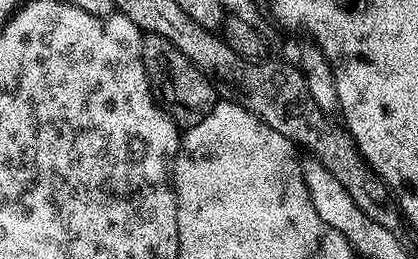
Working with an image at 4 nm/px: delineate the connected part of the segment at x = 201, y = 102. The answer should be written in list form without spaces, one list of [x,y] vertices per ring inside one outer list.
[[[157,34],[147,35],[142,44],[142,60],[160,109],[176,123],[177,127],[197,126],[216,107],[218,95],[212,87],[211,80],[192,63],[195,61],[189,55],[174,48],[170,40]]]

